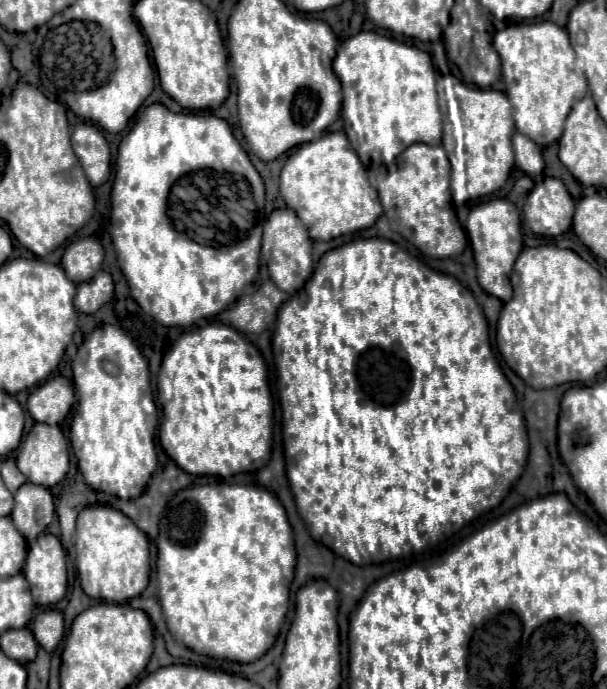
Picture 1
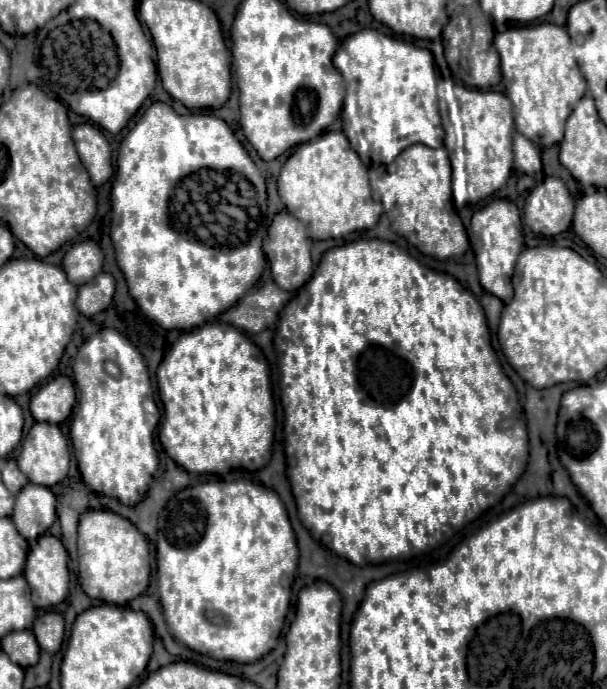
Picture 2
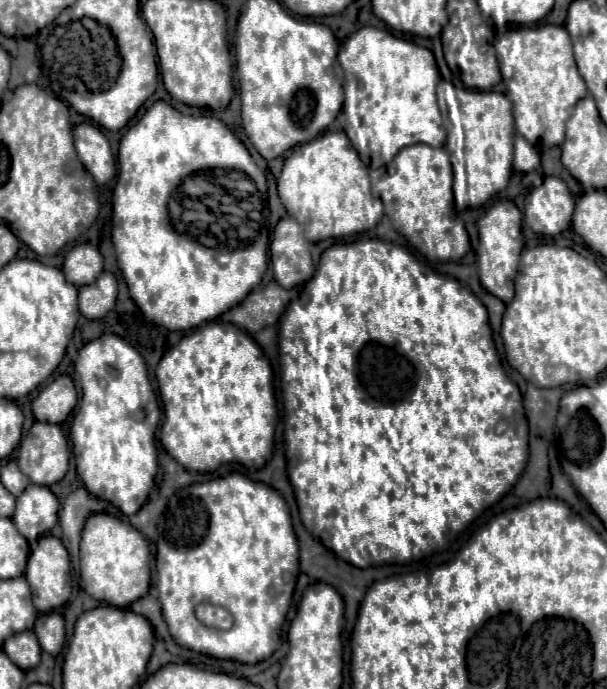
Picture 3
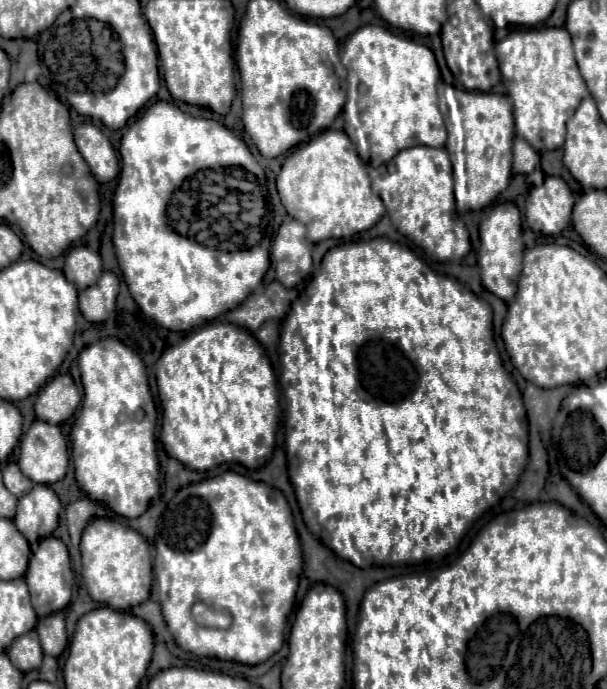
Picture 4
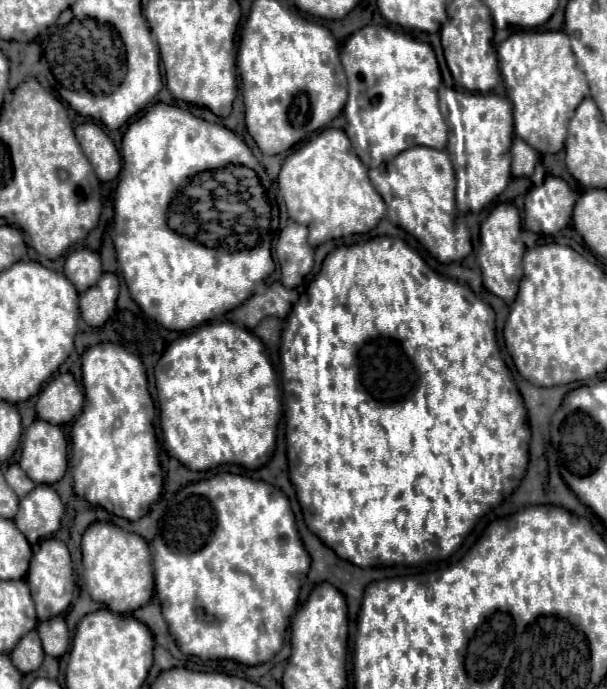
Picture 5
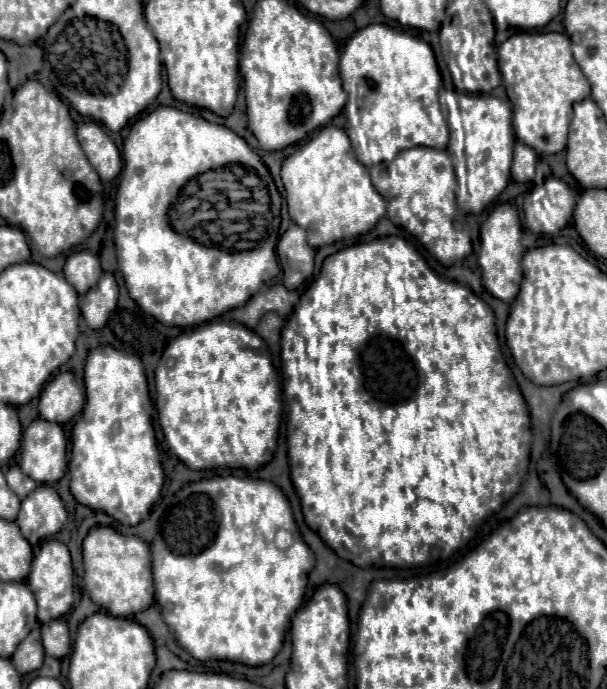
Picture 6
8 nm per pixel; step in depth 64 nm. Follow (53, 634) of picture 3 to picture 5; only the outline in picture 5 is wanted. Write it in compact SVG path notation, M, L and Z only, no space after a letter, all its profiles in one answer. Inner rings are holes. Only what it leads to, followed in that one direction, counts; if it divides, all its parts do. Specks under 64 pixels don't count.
M54 616L52 620L44 620L38 624L38 634L42 640L42 648L48 656L60 658L68 650L70 634L64 622L64 616Z

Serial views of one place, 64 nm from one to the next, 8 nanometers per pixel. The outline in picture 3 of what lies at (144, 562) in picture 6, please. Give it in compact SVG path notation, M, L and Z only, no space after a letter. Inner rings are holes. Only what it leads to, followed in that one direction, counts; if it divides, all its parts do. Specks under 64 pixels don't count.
M92 514L80 540L80 580L82 588L96 600L128 608L134 600L148 594L150 586L150 548L142 532L132 524L110 514Z

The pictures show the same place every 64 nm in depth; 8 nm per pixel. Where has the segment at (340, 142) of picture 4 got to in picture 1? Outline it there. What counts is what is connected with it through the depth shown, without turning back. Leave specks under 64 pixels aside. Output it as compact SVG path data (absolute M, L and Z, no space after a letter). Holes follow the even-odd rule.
M332 132L320 140L302 144L290 154L280 172L284 202L304 220L312 240L332 240L362 228L370 228L382 214L378 192L370 186L366 170L344 132Z

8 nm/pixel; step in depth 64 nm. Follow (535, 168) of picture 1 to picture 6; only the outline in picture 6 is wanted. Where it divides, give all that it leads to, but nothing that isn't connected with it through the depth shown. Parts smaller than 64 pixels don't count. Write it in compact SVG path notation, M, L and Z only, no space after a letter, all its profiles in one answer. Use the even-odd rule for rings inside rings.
M522 142L514 146L514 162L512 162L512 180L530 182L534 178L534 168L538 162L538 154Z

